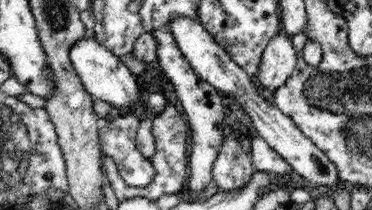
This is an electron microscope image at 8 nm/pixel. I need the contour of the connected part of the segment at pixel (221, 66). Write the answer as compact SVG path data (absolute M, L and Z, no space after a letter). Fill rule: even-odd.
M174 17L169 31L177 42L190 67L198 77L209 82L214 88L235 98L243 112L251 118L255 132L290 164L294 172L302 178L311 180L313 184L327 186L331 191L342 185L336 167L304 133L294 124L294 121L258 92L258 87L250 81L250 76L236 64L229 53L217 43L213 36L204 28L201 21L190 20L190 17Z

